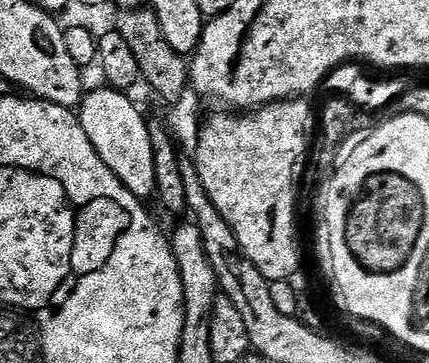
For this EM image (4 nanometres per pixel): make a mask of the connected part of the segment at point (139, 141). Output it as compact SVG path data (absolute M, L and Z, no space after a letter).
M102 85L97 91L89 90L78 107L80 124L90 137L90 145L102 157L104 164L112 170L112 175L122 181L122 185L141 201L151 200L156 193L154 181L154 149L150 149L149 120L127 99L123 90L115 90Z

